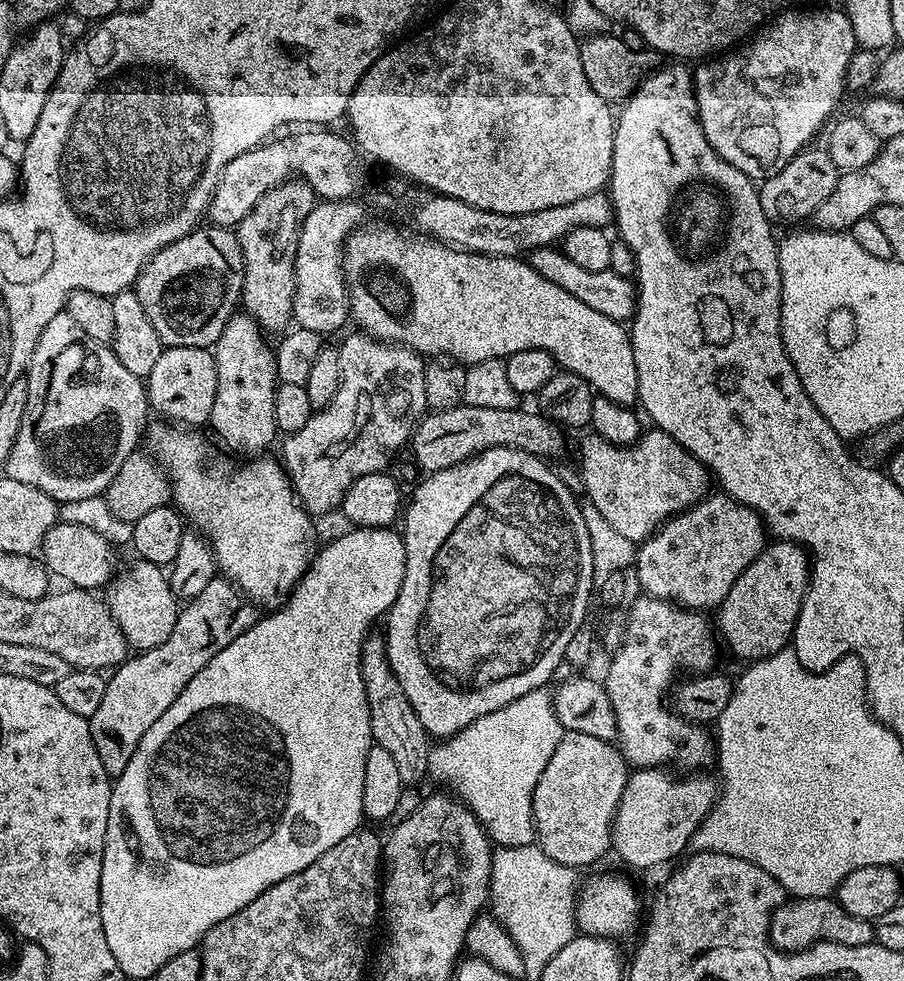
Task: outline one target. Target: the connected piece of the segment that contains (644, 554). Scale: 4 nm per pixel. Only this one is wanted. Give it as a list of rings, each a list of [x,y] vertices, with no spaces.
[[[709,494],[686,511],[673,516],[637,547],[634,573],[643,595],[671,600],[682,608],[712,610],[723,602],[726,594],[730,594],[730,586],[734,586],[738,574],[742,574],[742,570],[746,570],[746,566],[758,558],[766,543],[764,521],[753,508],[739,504],[727,494],[719,495]]]

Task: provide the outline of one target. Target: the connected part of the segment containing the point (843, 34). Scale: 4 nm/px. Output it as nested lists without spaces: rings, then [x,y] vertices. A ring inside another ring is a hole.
[[[824,8],[821,12],[796,11],[779,13],[747,42],[719,58],[701,63],[701,68],[694,72],[696,113],[706,134],[706,142],[710,142],[717,154],[730,162],[730,166],[742,170],[742,174],[754,182],[763,182],[778,174],[782,166],[815,141],[812,139],[819,134],[820,127],[822,132],[829,123],[828,115],[846,96],[846,70],[858,50],[854,26],[847,11],[840,9],[839,12],[836,8]]]

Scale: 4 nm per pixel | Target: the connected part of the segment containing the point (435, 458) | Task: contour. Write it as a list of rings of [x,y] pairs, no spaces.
[[[463,403],[450,410],[429,411],[416,425],[416,431],[412,434],[412,456],[424,474],[431,474],[460,464],[488,448],[517,448],[541,458],[562,455],[565,433],[561,425],[539,411],[527,412],[526,408],[521,406],[510,410],[482,409],[480,406]]]

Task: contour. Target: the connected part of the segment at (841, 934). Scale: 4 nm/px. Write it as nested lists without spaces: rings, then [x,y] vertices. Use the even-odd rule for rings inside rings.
[[[832,896],[792,898],[772,911],[768,938],[781,952],[801,952],[803,948],[822,942],[834,942],[842,946],[866,946],[873,943],[874,924],[871,920],[854,918],[854,914],[848,914],[839,900]]]

